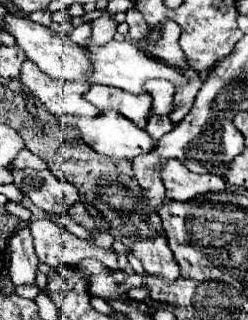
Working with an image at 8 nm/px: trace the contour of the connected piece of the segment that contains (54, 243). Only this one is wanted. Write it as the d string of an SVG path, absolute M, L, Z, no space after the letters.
M51 220L29 222L29 230L33 236L35 254L39 262L51 268L59 268L63 264L75 264L83 258L95 258L105 266L109 266L111 270L117 270L117 256L107 250L113 244L113 236L109 232L95 232L95 242L99 246L93 246L61 230Z

